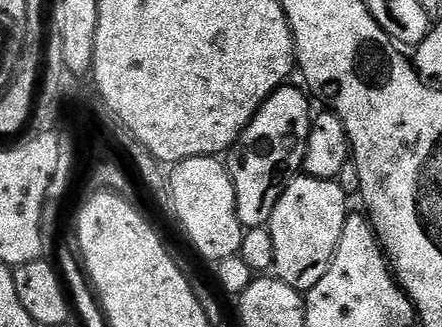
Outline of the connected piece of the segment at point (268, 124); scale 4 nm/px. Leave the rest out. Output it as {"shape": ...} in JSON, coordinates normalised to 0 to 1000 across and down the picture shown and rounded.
{"shape":[[[640,257],[622,275],[516,471],[520,547],[534,587],[534,648],[543,685],[557,703],[575,703],[581,691],[609,682],[647,566],[686,529],[692,502],[706,300],[681,260],[656,260]]]}

